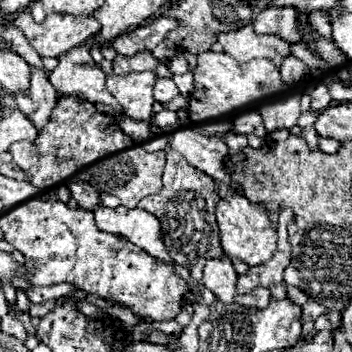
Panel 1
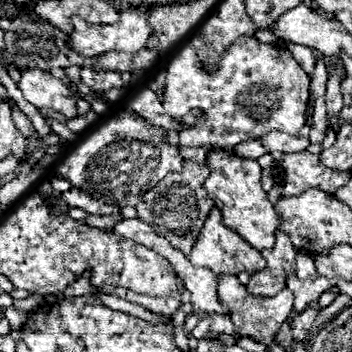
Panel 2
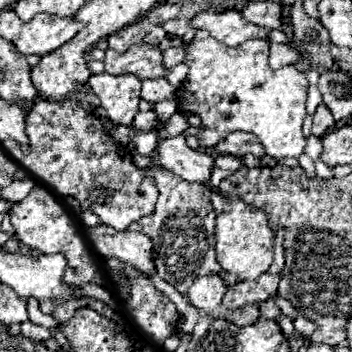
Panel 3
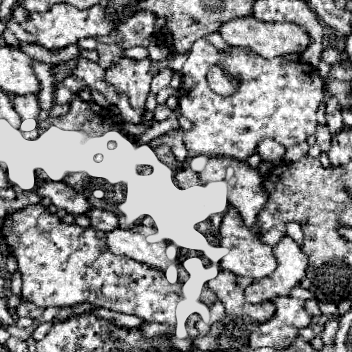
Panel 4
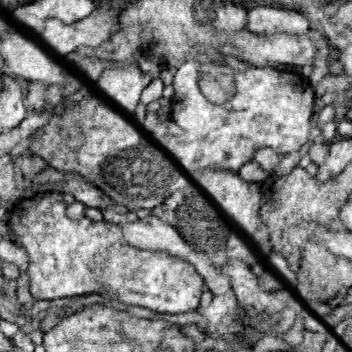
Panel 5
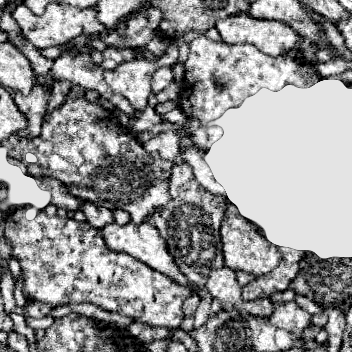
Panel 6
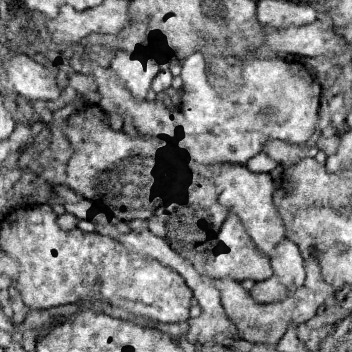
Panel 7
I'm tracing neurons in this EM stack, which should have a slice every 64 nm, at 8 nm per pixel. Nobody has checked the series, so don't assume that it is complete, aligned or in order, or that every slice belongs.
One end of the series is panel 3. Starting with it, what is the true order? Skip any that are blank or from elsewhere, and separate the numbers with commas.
3, 1, 6, 4, 5, 7, 2

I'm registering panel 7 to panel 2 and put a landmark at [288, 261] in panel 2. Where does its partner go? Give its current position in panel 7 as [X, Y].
[296, 270]

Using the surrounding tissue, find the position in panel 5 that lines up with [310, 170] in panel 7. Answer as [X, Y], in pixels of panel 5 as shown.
[300, 182]

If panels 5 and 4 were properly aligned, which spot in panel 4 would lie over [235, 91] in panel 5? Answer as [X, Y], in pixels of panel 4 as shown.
[242, 83]

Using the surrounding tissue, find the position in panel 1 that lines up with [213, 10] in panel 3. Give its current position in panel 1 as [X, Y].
[223, 24]

